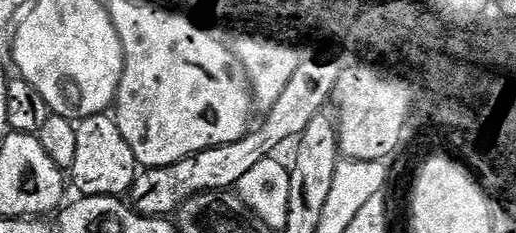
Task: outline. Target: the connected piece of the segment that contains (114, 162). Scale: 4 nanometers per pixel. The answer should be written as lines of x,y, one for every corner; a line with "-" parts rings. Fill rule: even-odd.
102,114
92,116
77,124
77,145
75,162
71,169
71,184
78,188
81,196
116,196
124,197
128,193
130,186
135,182
139,171
139,165
135,154
131,154
131,146
123,139
123,134
119,134
119,126
112,115

